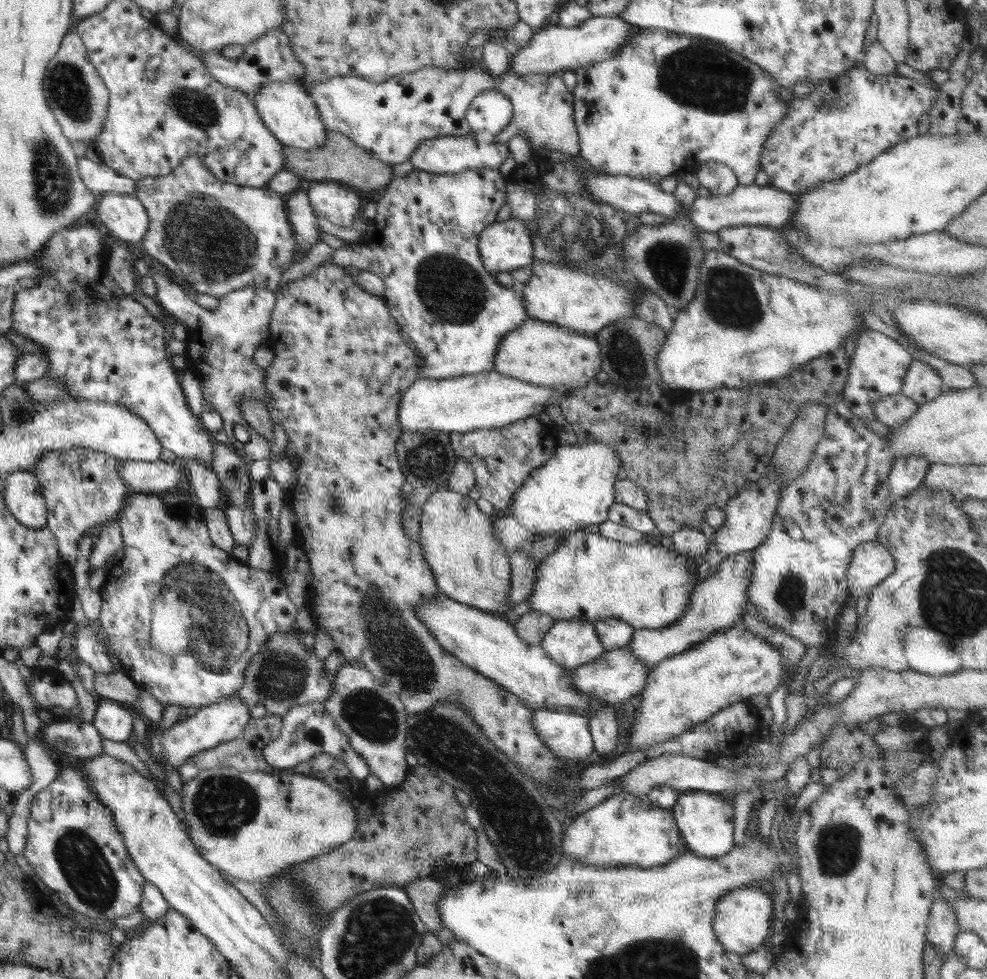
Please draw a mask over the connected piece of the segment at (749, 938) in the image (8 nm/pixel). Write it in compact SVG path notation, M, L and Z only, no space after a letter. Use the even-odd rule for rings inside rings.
M758 886L734 888L724 893L714 907L712 927L724 949L740 956L754 952L772 932L773 897Z

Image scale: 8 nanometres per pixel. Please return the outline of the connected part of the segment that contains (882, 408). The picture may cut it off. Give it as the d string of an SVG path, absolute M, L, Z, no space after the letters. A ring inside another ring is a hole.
M901 392L894 395L888 395L878 399L874 403L874 416L878 421L887 424L890 428L904 423L910 419L910 415L918 409L918 402L910 400L908 396L904 396Z

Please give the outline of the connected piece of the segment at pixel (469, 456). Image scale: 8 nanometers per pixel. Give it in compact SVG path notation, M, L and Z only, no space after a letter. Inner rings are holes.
M533 416L503 427L450 433L450 441L456 458L462 457L472 465L480 497L491 502L501 512L508 510L516 490L524 484L530 472L548 462L559 446L555 430Z

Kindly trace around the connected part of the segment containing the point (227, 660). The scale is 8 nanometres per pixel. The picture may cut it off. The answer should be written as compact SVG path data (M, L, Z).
M132 493L128 506L122 510L118 522L122 530L124 557L121 559L120 568L114 568L108 576L100 590L102 600L100 616L96 621L96 626L101 628L108 637L108 648L112 652L112 657L116 657L122 664L123 671L136 683L136 686L154 696L164 708L168 706L180 706L180 708L190 708L190 706L201 708L218 702L220 698L229 697L236 688L242 686L244 682L244 670L250 666L254 654L262 650L262 646L268 642L272 634L286 634L290 632L292 623L298 614L296 606L285 588L285 582L276 573L250 568L244 562L238 561L229 552L217 547L211 540L206 528L204 509L199 506L187 507L188 516L178 518L170 514L170 508L164 504L162 498L157 494Z

